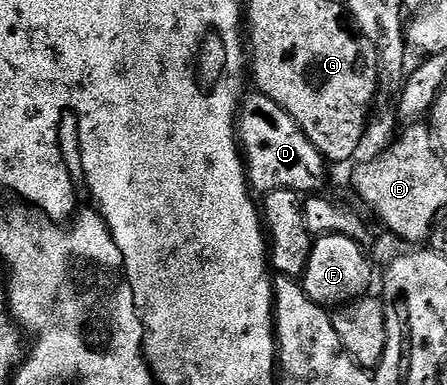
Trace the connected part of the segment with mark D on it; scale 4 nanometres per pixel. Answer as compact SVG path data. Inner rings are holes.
M250 91L243 96L236 114L238 144L246 167L246 180L255 194L265 195L277 189L291 189L299 195L314 195L326 185L326 158L312 147L308 135L272 99Z

